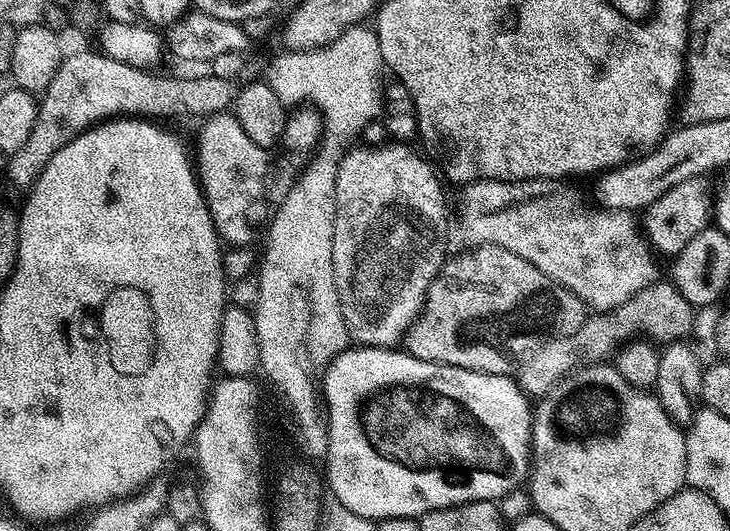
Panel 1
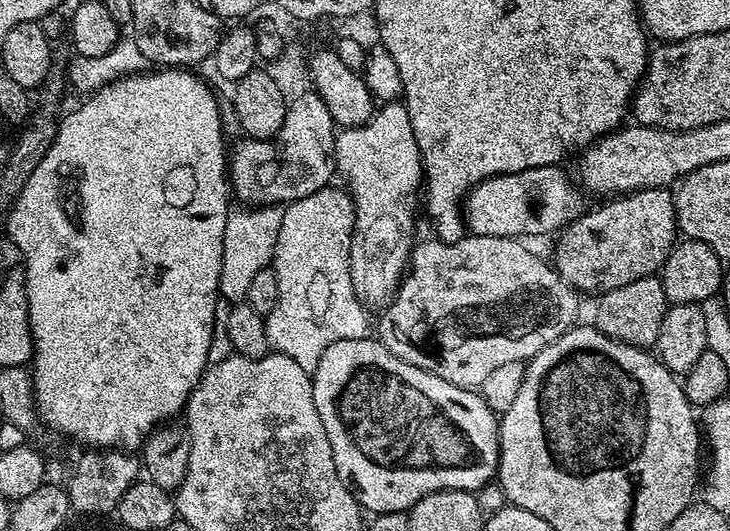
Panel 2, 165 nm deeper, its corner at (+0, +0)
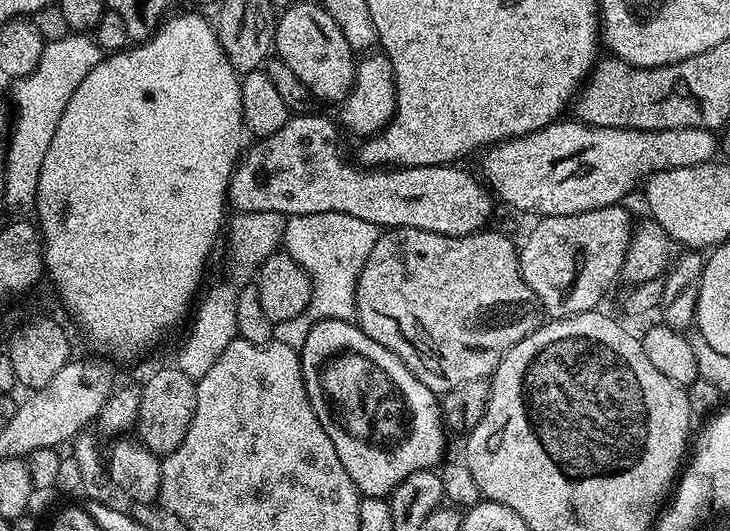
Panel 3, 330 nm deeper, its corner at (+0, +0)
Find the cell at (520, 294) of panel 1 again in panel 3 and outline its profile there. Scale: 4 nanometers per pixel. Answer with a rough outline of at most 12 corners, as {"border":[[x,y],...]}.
{"border":[[381,231],[355,323],[434,393],[541,323],[510,237]]}

